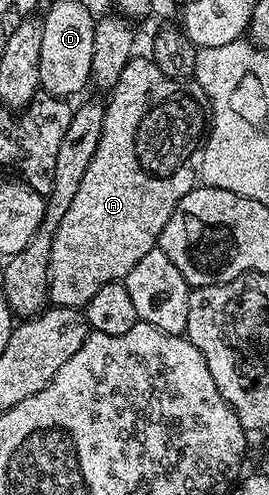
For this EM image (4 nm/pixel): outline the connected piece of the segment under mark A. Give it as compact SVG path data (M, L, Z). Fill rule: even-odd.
M133 56L125 64L121 76L117 80L115 87L109 92L111 99L105 102L105 124L101 126L101 140L97 140L97 152L93 152L93 160L89 163L89 168L85 171L85 176L81 180L81 188L77 188L77 196L73 196L73 204L69 204L65 211L65 220L57 228L53 238L53 248L51 249L51 263L49 264L49 278L47 280L47 292L50 301L56 306L74 306L76 308L86 307L89 300L93 300L93 295L105 284L110 282L123 282L127 273L145 256L145 252L156 249L159 245L159 237L169 224L169 216L173 216L173 208L197 185L197 175L199 173L199 157L201 154L201 143L209 130L209 103L207 94L194 80L180 80L170 78L158 67L150 57L139 58Z

